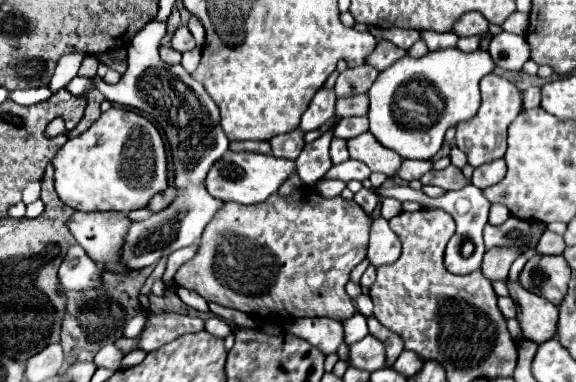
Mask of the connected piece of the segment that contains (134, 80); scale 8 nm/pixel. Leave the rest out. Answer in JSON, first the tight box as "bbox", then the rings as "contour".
{"bbox":[66,20,230,270],"contour":[[[152,20],[132,38],[128,46],[128,70],[118,84],[110,86],[100,76],[76,76],[66,84],[72,94],[84,94],[92,88],[98,88],[110,102],[150,112],[152,118],[164,128],[172,146],[176,170],[174,186],[180,192],[166,210],[152,214],[148,220],[134,222],[128,230],[124,244],[124,262],[136,270],[156,264],[162,256],[198,242],[212,216],[224,206],[224,202],[208,194],[208,190],[204,188],[204,178],[212,164],[222,158],[230,140],[226,140],[226,134],[220,128],[220,112],[216,104],[206,96],[204,86],[198,84],[186,70],[168,70],[170,66],[162,62],[158,48],[162,38],[166,36],[166,24],[168,22]]]}

